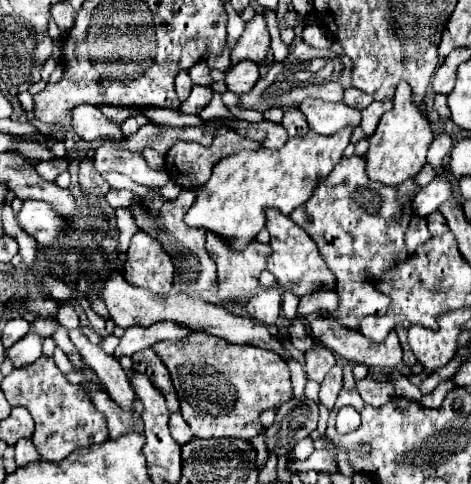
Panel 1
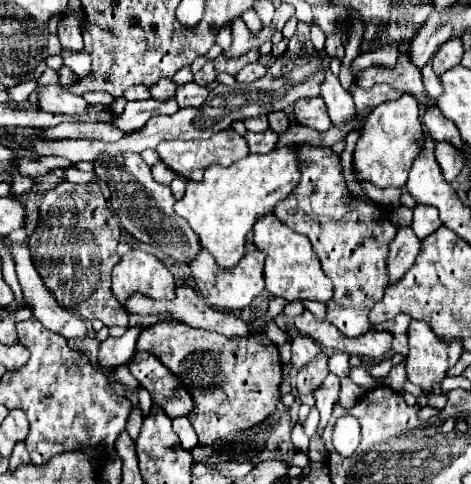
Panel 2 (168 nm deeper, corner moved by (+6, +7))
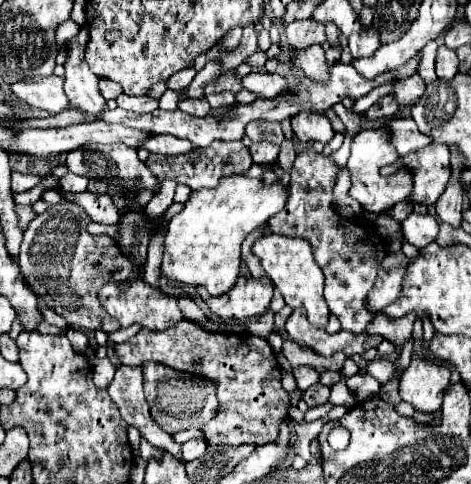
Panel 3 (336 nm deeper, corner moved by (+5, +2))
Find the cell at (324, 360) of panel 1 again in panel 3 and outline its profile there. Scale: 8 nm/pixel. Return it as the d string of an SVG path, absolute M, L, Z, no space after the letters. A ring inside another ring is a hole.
M317 382L307 392L303 392L303 400L309 404L309 408L321 406L321 404L325 404L329 400L329 388L323 386L321 382Z

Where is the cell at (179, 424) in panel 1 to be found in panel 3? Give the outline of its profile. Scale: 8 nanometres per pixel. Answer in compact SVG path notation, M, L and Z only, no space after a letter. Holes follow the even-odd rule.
M193 438L193 440L187 440L181 444L181 452L183 452L183 460L195 460L195 458L201 458L205 454L205 448L207 444L199 438Z

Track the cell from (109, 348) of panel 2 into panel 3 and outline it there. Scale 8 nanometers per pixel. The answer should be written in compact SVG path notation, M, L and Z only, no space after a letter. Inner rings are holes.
M105 356L105 358L99 358L99 360L95 362L95 366L93 366L95 384L97 384L99 388L107 388L109 382L111 382L111 378L115 376L115 370L117 370L117 366L115 366L107 356Z

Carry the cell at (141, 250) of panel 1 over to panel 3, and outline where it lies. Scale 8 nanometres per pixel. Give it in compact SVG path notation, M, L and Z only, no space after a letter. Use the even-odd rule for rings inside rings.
M141 276L131 280L127 288L123 288L121 282L107 282L99 290L99 298L101 298L101 304L109 310L109 314L119 320L121 328L127 328L131 324L141 324L147 330L167 330L167 328L175 326L179 320L183 320L183 314L177 306L179 298L169 296L169 294L161 292L159 288L147 284Z

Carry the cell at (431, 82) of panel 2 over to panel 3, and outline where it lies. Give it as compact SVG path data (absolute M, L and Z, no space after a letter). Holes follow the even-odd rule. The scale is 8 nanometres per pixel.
M431 40L425 44L425 48L421 50L421 66L419 66L419 76L423 78L425 84L431 84L437 80L437 74L435 74L435 54L437 54L437 48L439 48L439 42L437 40Z

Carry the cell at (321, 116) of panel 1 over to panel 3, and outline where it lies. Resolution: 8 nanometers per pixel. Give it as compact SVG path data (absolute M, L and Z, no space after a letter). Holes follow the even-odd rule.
M299 112L291 118L291 126L301 142L317 140L321 144L329 144L335 134L323 112Z

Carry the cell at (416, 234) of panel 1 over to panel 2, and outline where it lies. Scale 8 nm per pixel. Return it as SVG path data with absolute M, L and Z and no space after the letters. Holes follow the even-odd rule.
M400 227L394 241L390 243L390 253L386 257L386 271L390 283L400 281L404 273L414 265L414 259L420 251L420 239L410 227Z

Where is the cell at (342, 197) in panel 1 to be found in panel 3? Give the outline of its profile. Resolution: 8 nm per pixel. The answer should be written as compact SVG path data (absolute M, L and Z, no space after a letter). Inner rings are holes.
M313 148L299 152L291 170L289 202L279 214L269 218L267 226L275 234L283 232L285 236L305 238L311 242L315 260L325 274L325 300L331 314L339 318L343 330L363 334L375 318L375 312L367 308L367 294L375 286L379 264L387 252L383 248L383 240L375 232L339 216L333 210L337 174L339 168L331 156L323 156Z

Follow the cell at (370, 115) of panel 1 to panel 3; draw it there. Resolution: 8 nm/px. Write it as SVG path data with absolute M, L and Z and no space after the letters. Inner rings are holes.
M419 74L407 78L407 80L399 80L395 82L393 86L393 92L391 96L397 100L397 104L403 108L403 106L413 106L425 92L425 84L421 80Z

